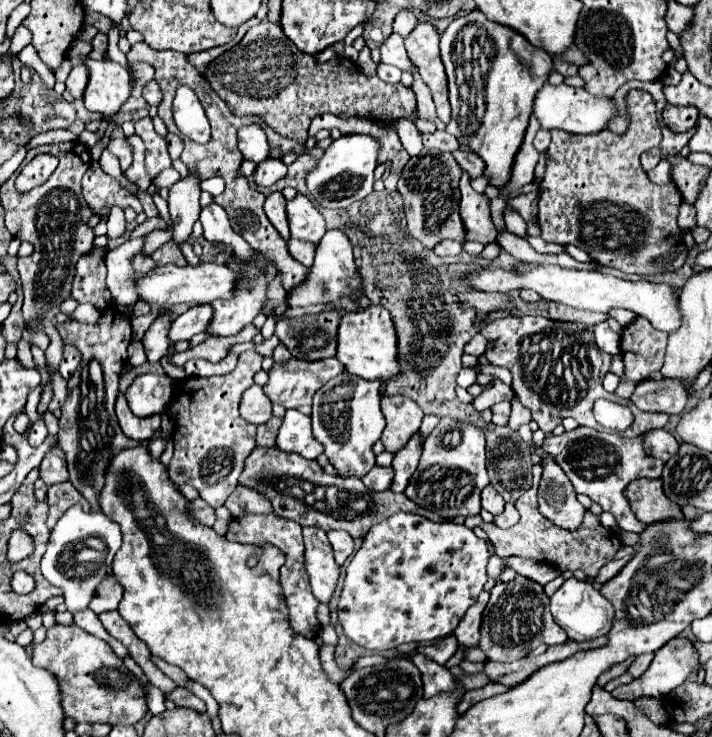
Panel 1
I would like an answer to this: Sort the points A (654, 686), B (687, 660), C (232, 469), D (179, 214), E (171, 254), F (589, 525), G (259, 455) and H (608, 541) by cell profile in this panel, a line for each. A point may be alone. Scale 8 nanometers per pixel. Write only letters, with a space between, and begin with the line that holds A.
A B
C
D
E
F H
G

